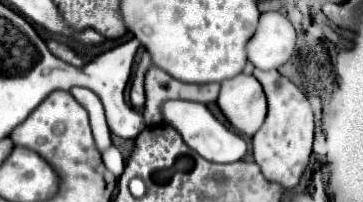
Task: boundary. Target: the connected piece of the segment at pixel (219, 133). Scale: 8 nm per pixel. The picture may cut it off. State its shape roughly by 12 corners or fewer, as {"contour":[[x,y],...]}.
{"contour":[[163,101],[165,123],[211,163],[233,163],[245,139],[203,103]]}

